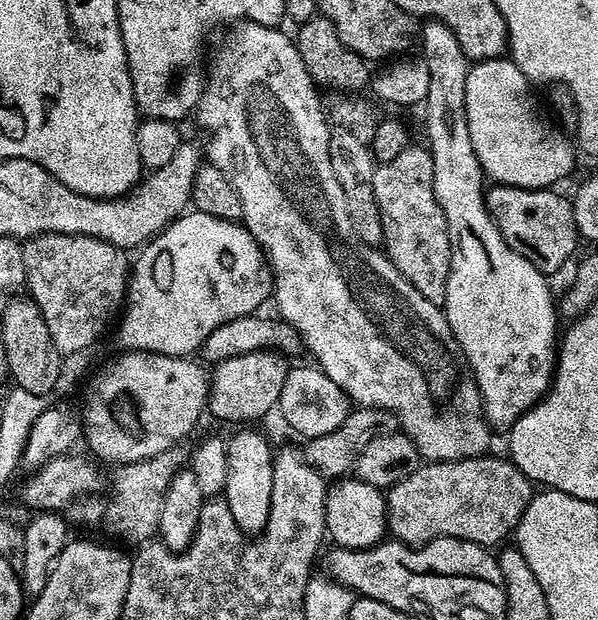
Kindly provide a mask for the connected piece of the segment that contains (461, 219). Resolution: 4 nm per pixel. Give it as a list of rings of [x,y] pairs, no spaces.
[[[429,20],[422,25],[421,48],[422,44],[421,57],[429,68],[428,96],[421,108],[423,124],[427,127],[425,144],[433,158],[433,194],[437,194],[437,202],[445,214],[451,243],[449,282],[445,286],[445,302],[441,307],[457,338],[462,359],[479,387],[488,423],[492,429],[507,430],[530,412],[551,387],[557,363],[555,327],[561,324],[557,300],[554,295],[551,297],[544,272],[537,270],[533,262],[521,258],[521,254],[501,238],[501,230],[497,230],[493,218],[487,213],[485,177],[473,150],[473,138],[469,138],[465,110],[465,78],[469,78],[472,61],[467,59],[465,50],[461,50],[457,38],[453,38],[453,30],[439,20]]]

